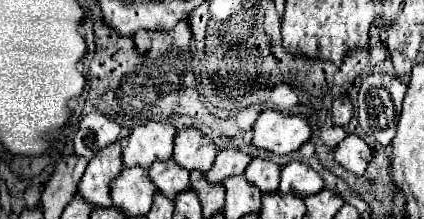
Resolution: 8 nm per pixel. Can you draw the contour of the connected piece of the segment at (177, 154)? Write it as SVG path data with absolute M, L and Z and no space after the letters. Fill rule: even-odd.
M194 128L180 130L174 140L174 154L172 160L186 170L198 170L202 174L208 172L216 158L218 150L212 140L208 140L204 134L200 134Z

